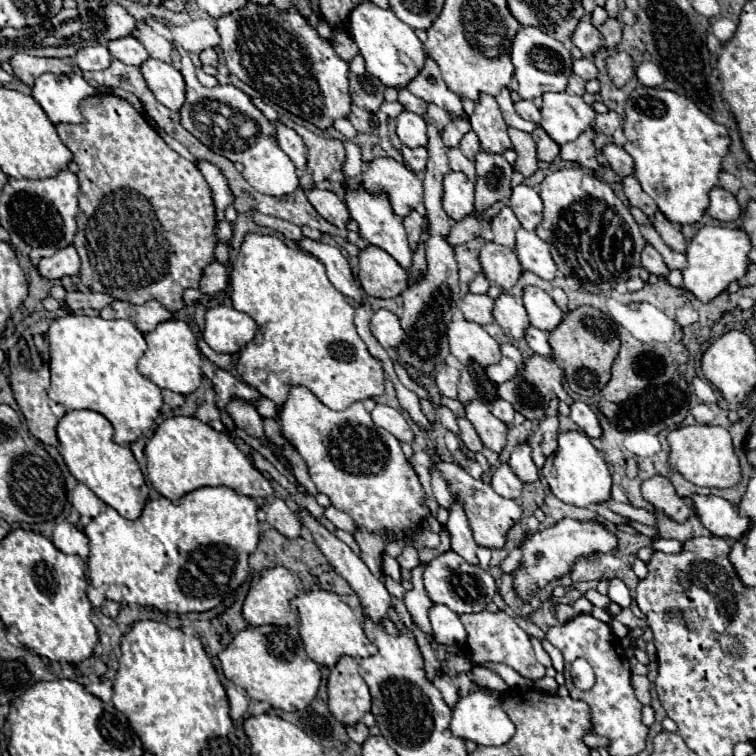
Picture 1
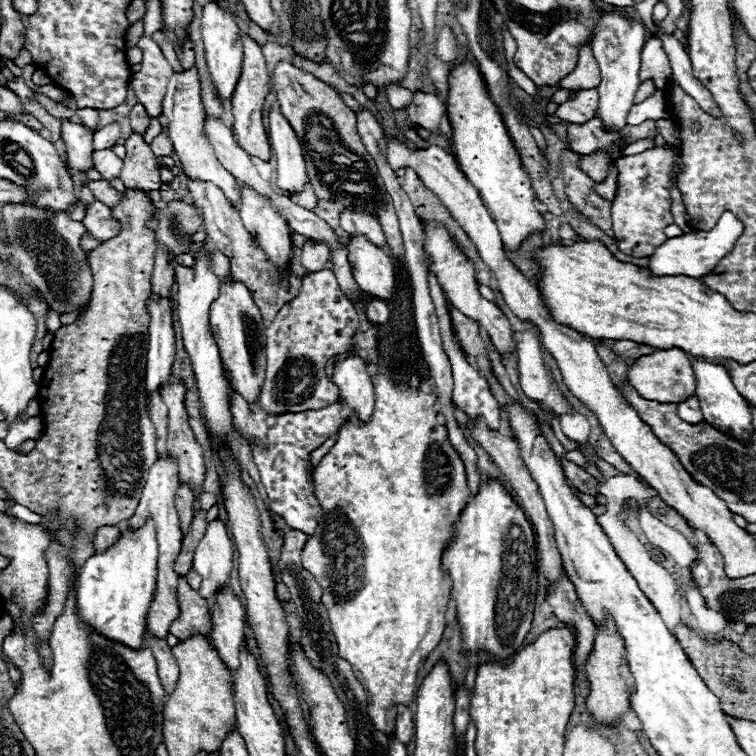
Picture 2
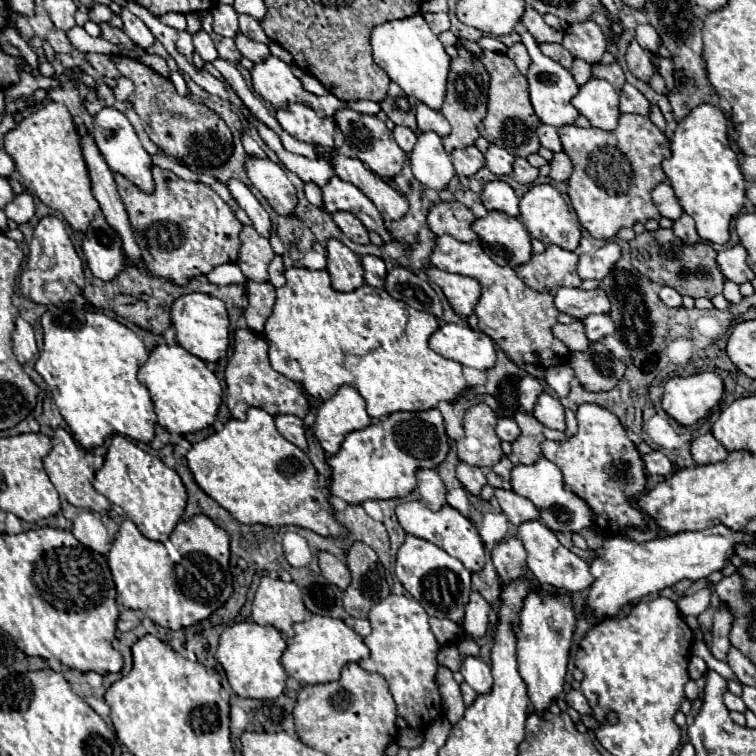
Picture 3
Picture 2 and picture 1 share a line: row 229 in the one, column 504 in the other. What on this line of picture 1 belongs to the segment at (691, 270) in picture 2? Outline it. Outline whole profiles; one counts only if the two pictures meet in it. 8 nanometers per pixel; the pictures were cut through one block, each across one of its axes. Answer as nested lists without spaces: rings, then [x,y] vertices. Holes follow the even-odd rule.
[[[470,692],[468,696],[460,698],[458,704],[452,710],[452,722],[450,722],[450,732],[456,738],[462,740],[472,740],[476,744],[484,746],[502,746],[514,736],[514,724],[506,716],[506,712],[500,708],[500,694],[498,692]]]

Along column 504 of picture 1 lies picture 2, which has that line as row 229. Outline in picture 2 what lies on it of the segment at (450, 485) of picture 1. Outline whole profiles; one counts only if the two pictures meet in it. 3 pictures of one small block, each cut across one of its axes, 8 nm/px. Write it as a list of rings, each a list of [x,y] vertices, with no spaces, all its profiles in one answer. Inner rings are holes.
[[[462,60],[448,74],[446,110],[452,124],[452,144],[462,172],[480,192],[488,214],[500,230],[504,248],[520,248],[528,234],[544,230],[544,220],[542,214],[534,208],[534,190],[530,176],[520,162],[520,156],[506,132],[496,104],[490,100],[478,66],[474,66],[470,60]]]

